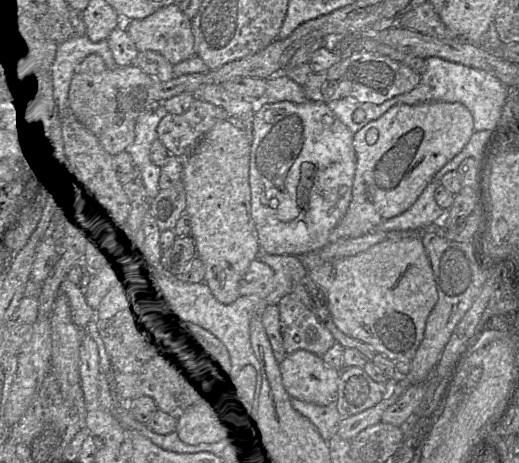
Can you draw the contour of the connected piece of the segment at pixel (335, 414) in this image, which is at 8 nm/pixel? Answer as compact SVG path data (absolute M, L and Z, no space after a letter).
M291 398L291 405L316 426L325 441L328 442L336 433L341 416L337 410L335 401L327 406L319 406Z

